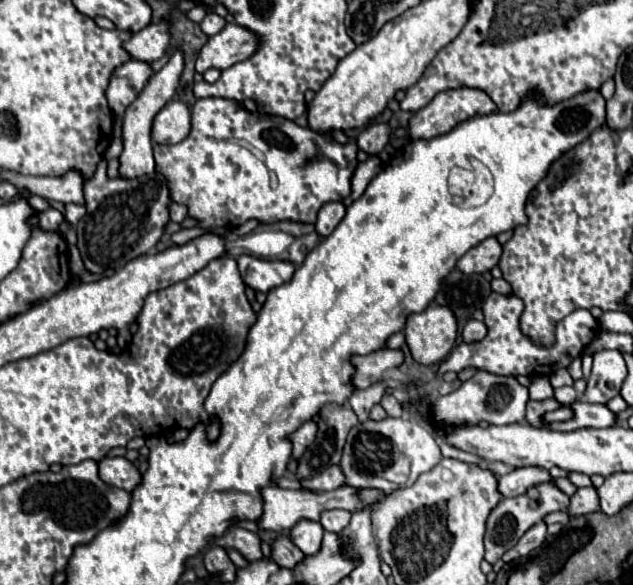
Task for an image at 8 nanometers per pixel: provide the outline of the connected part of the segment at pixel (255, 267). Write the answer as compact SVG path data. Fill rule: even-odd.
M240 255L236 261L244 283L260 293L268 293L276 285L288 283L294 273L294 265L288 261L270 261L252 255Z

